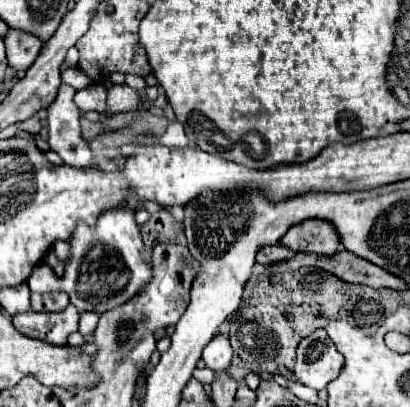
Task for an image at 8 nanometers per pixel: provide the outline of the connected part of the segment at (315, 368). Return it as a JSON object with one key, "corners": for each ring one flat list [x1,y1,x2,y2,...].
{"corners":[[317,329,297,347,295,377,317,391,325,389,343,369,343,355,335,349,325,329]]}

